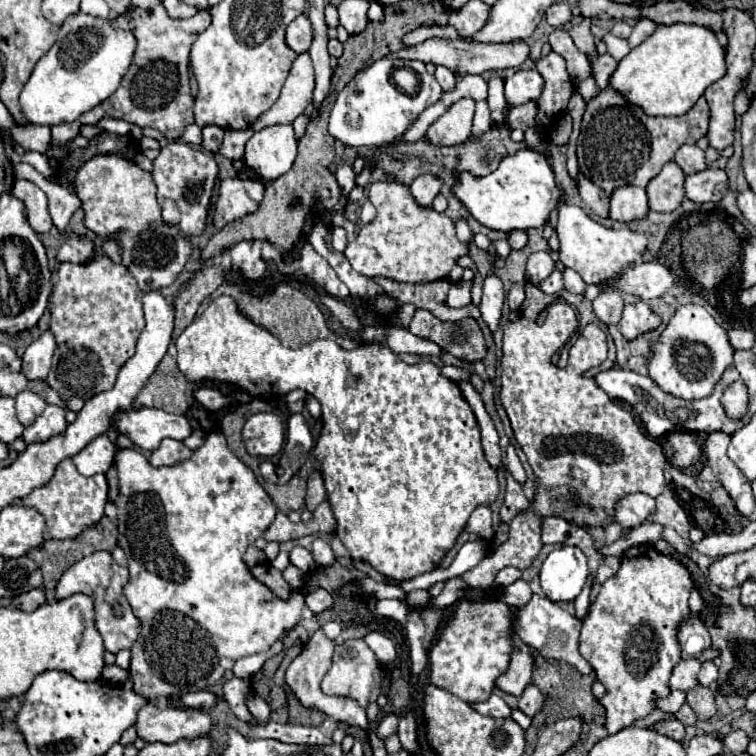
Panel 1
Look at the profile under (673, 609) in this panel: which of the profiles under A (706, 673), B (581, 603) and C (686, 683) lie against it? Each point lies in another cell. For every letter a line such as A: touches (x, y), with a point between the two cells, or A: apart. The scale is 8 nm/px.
A: apart
B: touches (587, 612)
C: touches (671, 675)

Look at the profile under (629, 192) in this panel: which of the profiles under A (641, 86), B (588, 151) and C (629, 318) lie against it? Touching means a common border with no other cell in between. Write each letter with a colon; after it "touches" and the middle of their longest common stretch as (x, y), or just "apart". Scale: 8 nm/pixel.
A: apart
B: touches (627, 185)
C: apart

